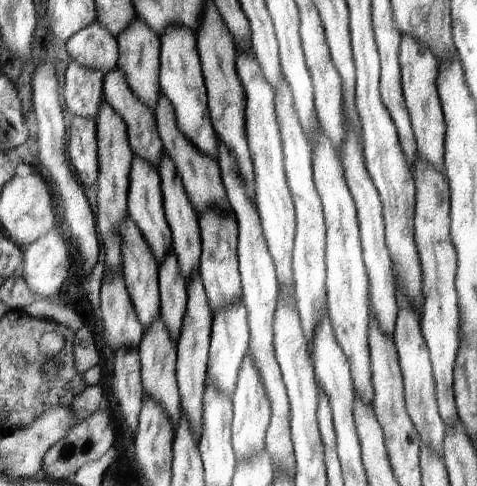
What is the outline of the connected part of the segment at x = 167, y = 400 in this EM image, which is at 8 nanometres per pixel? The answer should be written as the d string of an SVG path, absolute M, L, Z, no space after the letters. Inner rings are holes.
M160 318L145 329L139 346L141 379L146 396L154 397L171 416L172 422L177 422L181 413L181 396L177 385L177 342L172 338L168 327Z

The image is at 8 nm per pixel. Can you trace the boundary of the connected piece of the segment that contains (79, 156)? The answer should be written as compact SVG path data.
M74 117L71 122L67 146L69 162L80 185L90 187L99 177L97 124L80 117Z

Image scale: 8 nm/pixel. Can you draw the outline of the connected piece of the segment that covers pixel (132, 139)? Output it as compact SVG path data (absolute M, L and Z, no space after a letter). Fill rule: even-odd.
M119 68L114 69L103 78L103 98L125 121L128 127L129 143L133 149L133 154L148 161L154 168L158 168L159 162L164 157L163 142L161 141L158 129L155 111L147 107L133 93L129 87L128 79L125 77L125 71Z

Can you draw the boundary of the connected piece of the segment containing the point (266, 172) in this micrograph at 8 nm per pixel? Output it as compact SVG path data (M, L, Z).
M244 37L235 42L235 67L244 91L245 137L254 173L254 202L262 221L281 293L284 289L293 290L294 284L291 256L295 239L295 208L284 172L283 150L273 105L273 86L264 76L251 39Z

